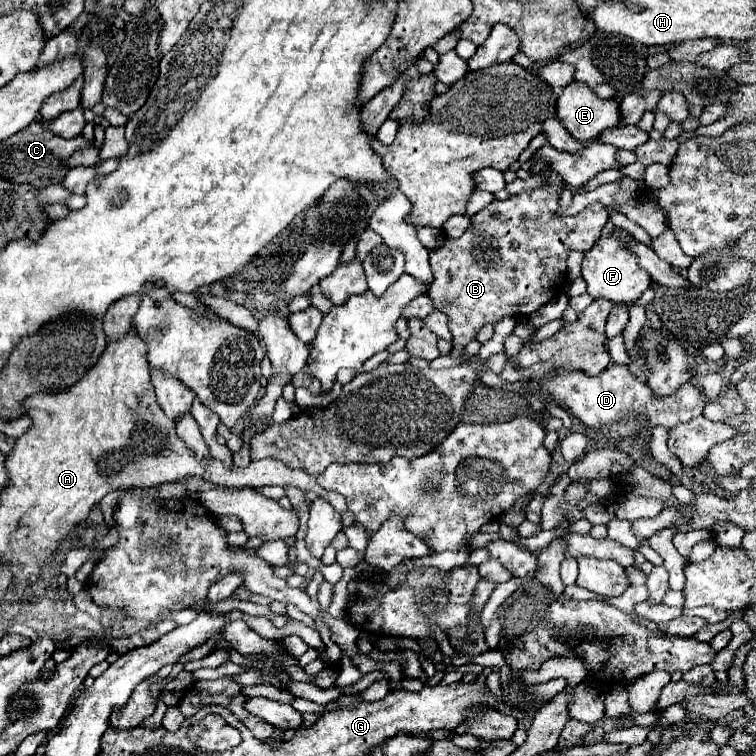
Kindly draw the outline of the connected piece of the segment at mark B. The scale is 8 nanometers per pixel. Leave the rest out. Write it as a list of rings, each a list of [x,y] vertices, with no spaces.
[[[552,174],[544,176],[548,186],[510,196],[504,202],[490,202],[470,218],[470,226],[460,238],[446,240],[440,248],[430,250],[430,266],[436,280],[432,282],[428,296],[432,298],[434,306],[440,306],[440,310],[450,320],[450,332],[454,336],[452,356],[462,356],[462,348],[476,338],[484,324],[496,324],[504,316],[532,314],[562,294],[566,284],[566,252],[588,252],[600,238],[600,232],[608,222],[606,208],[598,202],[576,216],[556,216],[554,210],[558,208],[558,196],[564,190],[564,182],[560,182],[560,178],[552,178]]]

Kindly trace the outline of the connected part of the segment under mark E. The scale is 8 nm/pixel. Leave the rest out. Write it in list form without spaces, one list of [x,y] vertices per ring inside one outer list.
[[[570,82],[562,88],[556,104],[556,116],[580,142],[594,140],[602,130],[620,126],[618,102],[604,102],[580,82]]]

